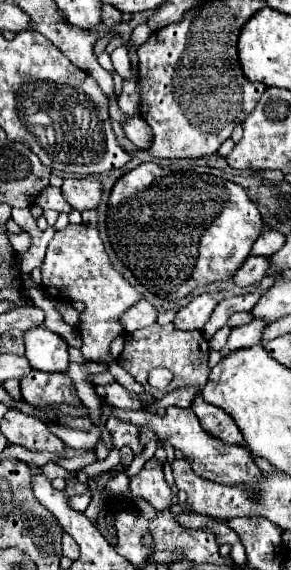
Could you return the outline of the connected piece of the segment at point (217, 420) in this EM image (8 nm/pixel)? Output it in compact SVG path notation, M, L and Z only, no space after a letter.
M195 396L193 404L191 404L191 410L199 418L203 430L207 434L211 434L213 438L219 438L219 440L229 442L229 444L241 444L243 442L241 430L237 428L235 420L225 410L203 402L201 396Z

